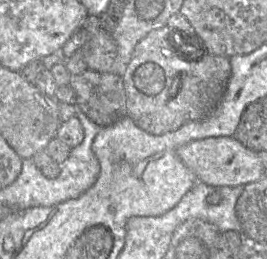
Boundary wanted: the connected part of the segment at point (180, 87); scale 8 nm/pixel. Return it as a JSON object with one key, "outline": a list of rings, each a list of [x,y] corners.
{"outline":[[[166,25],[149,32],[136,45],[131,60],[122,75],[127,116],[134,121],[137,127],[152,135],[163,135],[176,131],[187,124],[187,120],[195,122],[209,118],[222,100],[231,76],[229,58],[207,54],[204,58],[194,59],[194,56],[200,56],[197,52],[199,48],[194,44],[186,45],[184,41],[180,41],[177,45],[175,43],[177,36],[178,32]]]}

